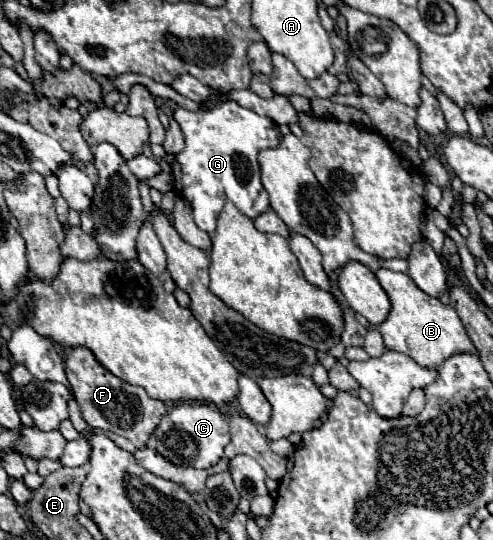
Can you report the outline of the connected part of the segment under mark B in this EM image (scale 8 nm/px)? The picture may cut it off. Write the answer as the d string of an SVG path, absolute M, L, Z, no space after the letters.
M379 268L375 270L375 276L391 302L389 316L379 324L379 332L389 350L403 352L411 356L417 364L427 368L439 366L453 354L475 352L475 346L471 344L457 312L451 306L443 304L433 296L427 296L407 274Z

